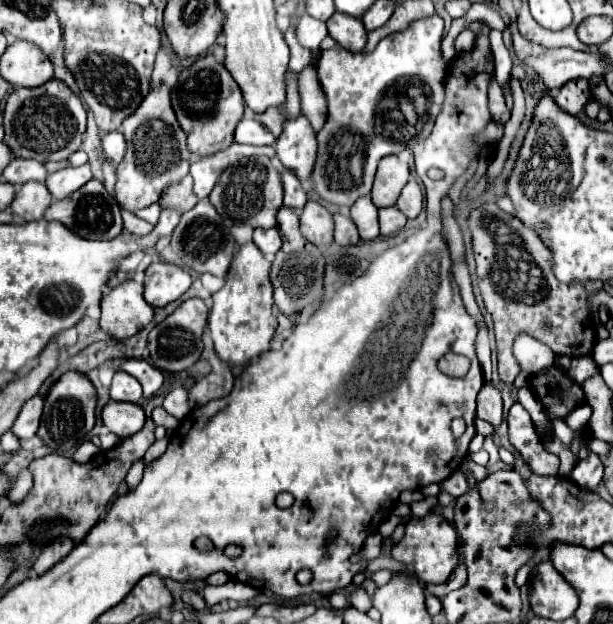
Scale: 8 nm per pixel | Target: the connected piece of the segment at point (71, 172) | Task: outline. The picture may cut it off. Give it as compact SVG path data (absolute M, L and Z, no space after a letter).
M90 164L78 166L78 168L64 168L58 170L54 174L48 174L46 178L46 186L50 190L50 194L60 200L70 196L72 192L76 192L78 188L82 188L88 180L92 180L92 172L90 172Z

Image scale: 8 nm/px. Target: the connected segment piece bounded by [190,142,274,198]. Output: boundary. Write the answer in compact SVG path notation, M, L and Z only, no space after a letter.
M232 144L226 150L220 150L212 156L204 156L204 158L196 158L190 166L190 174L194 178L194 194L198 198L204 198L212 192L216 180L220 178L222 170L236 162L242 156L256 156L256 154L266 154L266 156L274 156L274 148L270 146L244 146L244 144Z

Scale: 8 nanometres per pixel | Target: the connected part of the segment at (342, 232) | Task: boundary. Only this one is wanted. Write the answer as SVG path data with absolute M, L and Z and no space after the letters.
M334 214L334 224L336 224L336 230L334 230L334 242L336 244L350 246L350 244L356 244L360 240L358 230L356 230L354 222L348 216Z

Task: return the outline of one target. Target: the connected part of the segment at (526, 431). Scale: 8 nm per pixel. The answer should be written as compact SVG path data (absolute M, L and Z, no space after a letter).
M514 402L508 412L508 438L534 474L558 476L560 458L544 448L543 442L536 436L530 414L518 402Z

